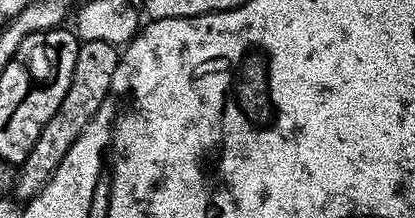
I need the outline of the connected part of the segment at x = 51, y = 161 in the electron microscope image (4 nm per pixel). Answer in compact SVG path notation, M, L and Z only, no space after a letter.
M81 41L75 55L75 71L71 71L71 87L67 87L67 95L63 95L63 103L59 103L59 111L47 119L47 127L39 131L39 139L35 147L31 147L31 155L19 167L16 196L28 199L35 196L55 175L59 163L71 151L75 139L83 135L87 123L99 111L103 99L107 99L107 91L111 91L111 79L115 79L115 67L119 56L118 46L103 42Z

